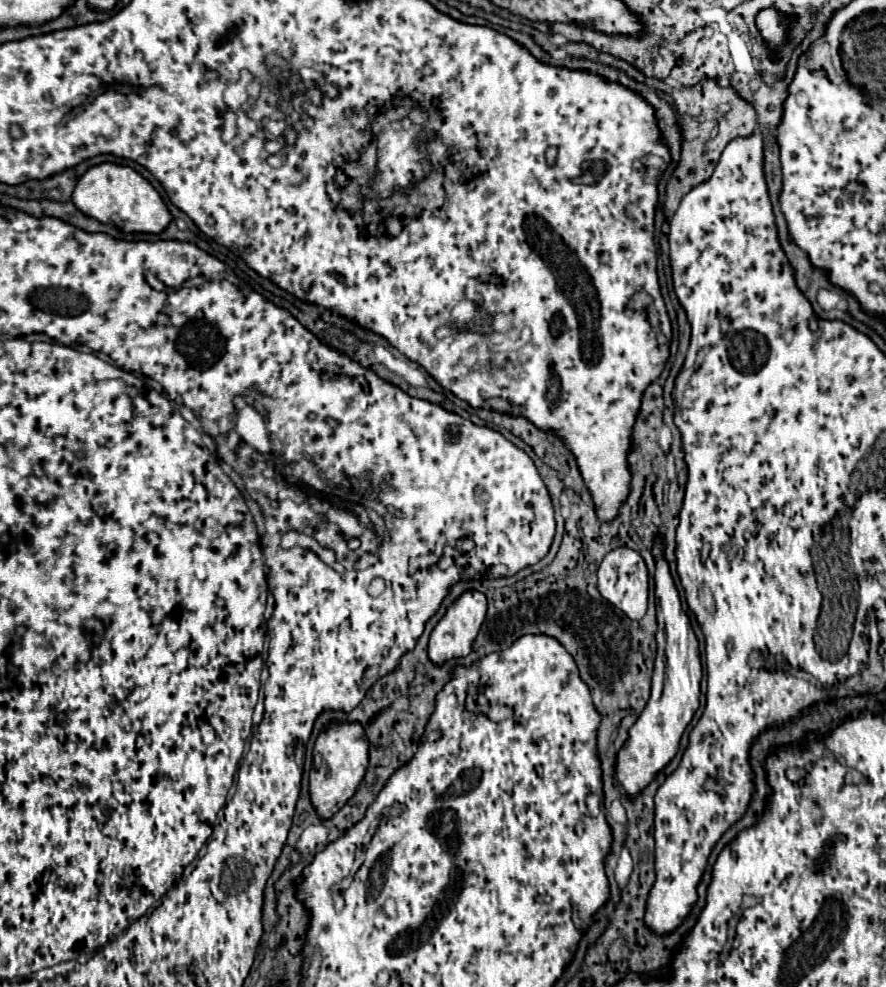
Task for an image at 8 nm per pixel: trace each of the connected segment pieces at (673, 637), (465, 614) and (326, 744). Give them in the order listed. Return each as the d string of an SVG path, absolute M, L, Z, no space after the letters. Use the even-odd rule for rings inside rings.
M657 539L653 547L653 557L657 563L655 585L657 585L657 659L651 685L651 699L645 711L639 715L637 723L629 731L629 739L617 755L617 783L635 797L643 787L647 787L653 777L675 757L679 749L681 735L693 713L699 707L699 683L701 683L701 657L699 643L691 629L687 613L681 609L679 593L675 589L669 565L663 557L663 541Z
M469 589L461 597L457 597L447 607L447 613L443 615L443 619L431 631L431 637L429 637L429 659L433 663L443 663L443 661L453 659L453 657L469 655L471 653L471 643L477 637L477 631L479 631L479 627L481 627L481 623L485 619L485 613L487 613L487 599L485 599L485 595L481 591Z
M333 721L329 723L315 741L315 755L313 755L313 769L311 769L311 801L317 809L319 817L329 819L333 817L347 799L357 791L357 785L365 777L367 761L369 761L369 743L365 731L359 723L349 721Z

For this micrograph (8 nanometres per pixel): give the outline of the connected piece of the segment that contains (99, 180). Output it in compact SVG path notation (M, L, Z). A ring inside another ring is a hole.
M101 163L91 167L77 181L73 203L83 215L89 215L101 223L109 223L109 217L117 213L123 219L125 233L161 233L171 221L171 213L167 211L161 195L153 189L153 185L131 167L115 163Z

